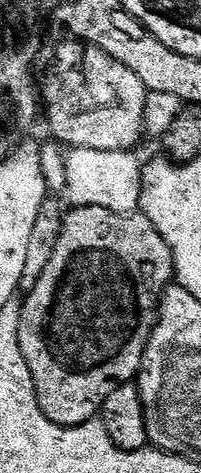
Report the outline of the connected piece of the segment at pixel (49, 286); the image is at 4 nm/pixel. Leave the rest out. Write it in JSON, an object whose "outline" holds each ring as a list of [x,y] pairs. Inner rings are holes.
{"outline":[[[83,206],[73,208],[64,213],[62,232],[59,234],[58,242],[55,243],[54,254],[43,270],[42,276],[24,297],[21,306],[21,321],[19,322],[19,346],[23,350],[23,358],[27,362],[27,370],[31,370],[33,385],[37,391],[37,401],[43,410],[43,414],[53,424],[64,428],[73,428],[76,424],[85,424],[94,419],[100,413],[107,394],[119,390],[119,386],[136,381],[137,371],[141,369],[145,347],[149,341],[150,334],[157,324],[157,309],[161,307],[161,296],[165,289],[170,287],[174,279],[173,255],[163,242],[163,234],[151,226],[151,222],[140,211],[136,212],[112,212],[103,210],[103,206]]]}

